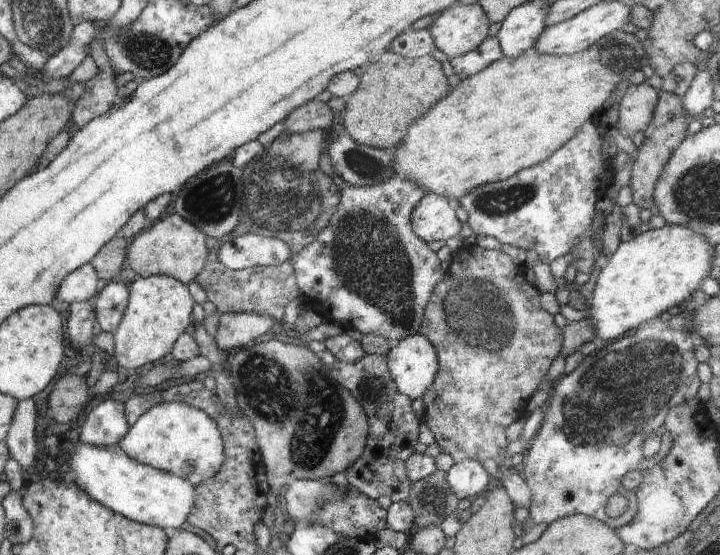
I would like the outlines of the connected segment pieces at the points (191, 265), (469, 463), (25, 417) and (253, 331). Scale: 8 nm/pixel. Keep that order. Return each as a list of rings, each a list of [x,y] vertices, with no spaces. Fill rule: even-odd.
[[[169,211],[130,240],[126,266],[130,266],[141,277],[168,275],[188,285],[206,266],[209,253],[206,237],[206,234],[198,230],[192,222]]]
[[[472,459],[457,460],[445,473],[449,488],[459,499],[472,500],[493,485],[492,476],[486,472],[481,463]]]
[[[34,398],[19,401],[11,428],[6,437],[9,454],[21,465],[24,473],[36,458],[38,442],[36,441],[36,400]]]
[[[224,313],[219,317],[219,326],[214,339],[218,348],[226,353],[233,348],[246,347],[248,342],[264,336],[274,322],[274,318],[262,314]]]

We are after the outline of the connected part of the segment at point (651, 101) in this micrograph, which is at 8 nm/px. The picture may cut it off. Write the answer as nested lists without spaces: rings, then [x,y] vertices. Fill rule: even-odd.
[[[646,83],[628,86],[619,107],[618,130],[632,138],[651,127],[659,91]]]

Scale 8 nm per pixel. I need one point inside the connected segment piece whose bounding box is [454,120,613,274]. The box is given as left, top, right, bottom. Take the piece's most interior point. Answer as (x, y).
(549, 208)

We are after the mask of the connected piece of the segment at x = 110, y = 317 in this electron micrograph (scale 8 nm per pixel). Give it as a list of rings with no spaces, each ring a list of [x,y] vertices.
[[[118,279],[105,286],[96,300],[95,322],[98,322],[98,328],[114,335],[120,326],[128,299],[129,289]]]

